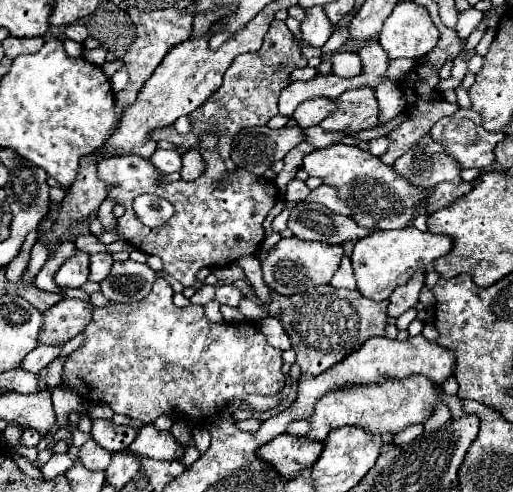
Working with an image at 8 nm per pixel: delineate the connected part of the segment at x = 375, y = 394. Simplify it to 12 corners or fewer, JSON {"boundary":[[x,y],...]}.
{"boundary":[[421,375],[329,391],[303,437],[425,423],[437,387]]}

